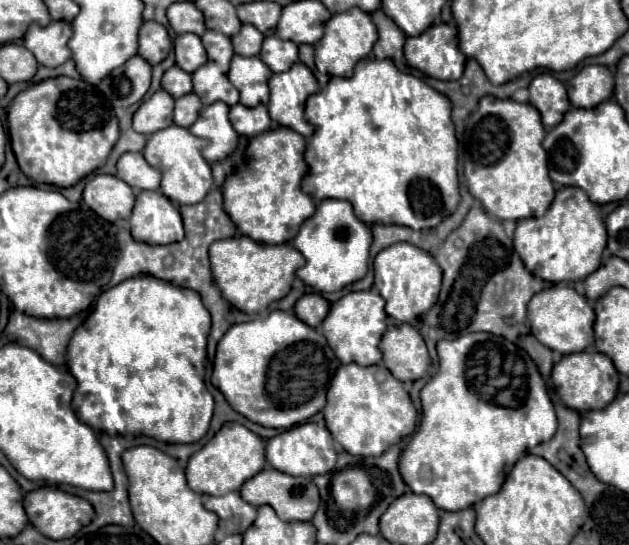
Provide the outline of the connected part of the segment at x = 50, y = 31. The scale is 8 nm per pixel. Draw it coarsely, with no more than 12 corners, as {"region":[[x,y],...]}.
{"region":[[70,22],[32,26],[24,46],[38,64],[56,68],[72,58]]}

